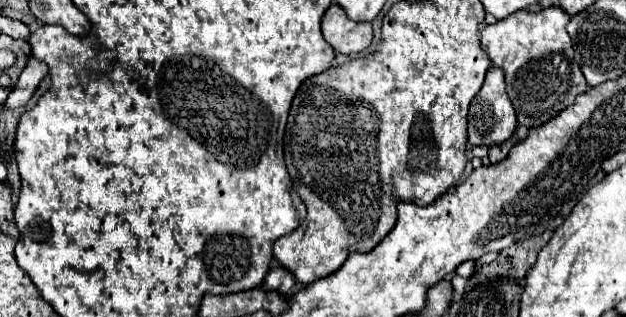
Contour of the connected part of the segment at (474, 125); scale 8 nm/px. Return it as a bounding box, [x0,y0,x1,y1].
[469,67,517,147]

